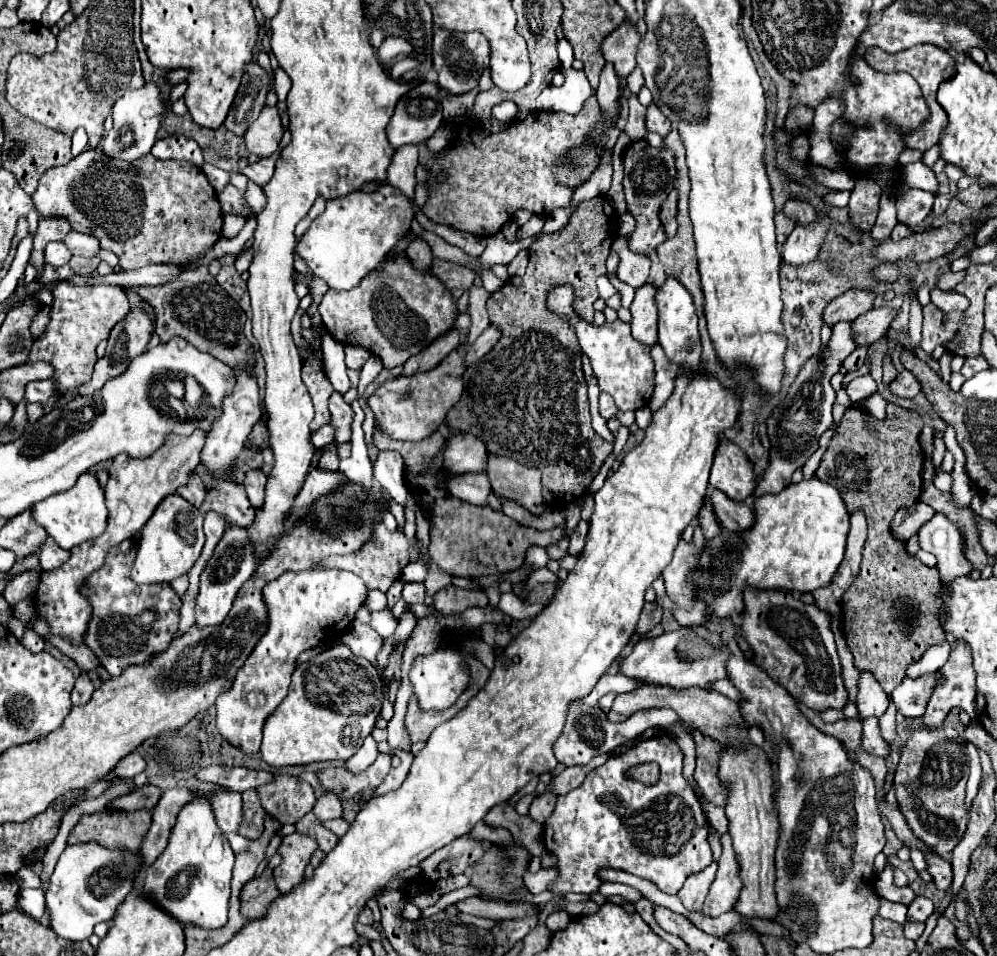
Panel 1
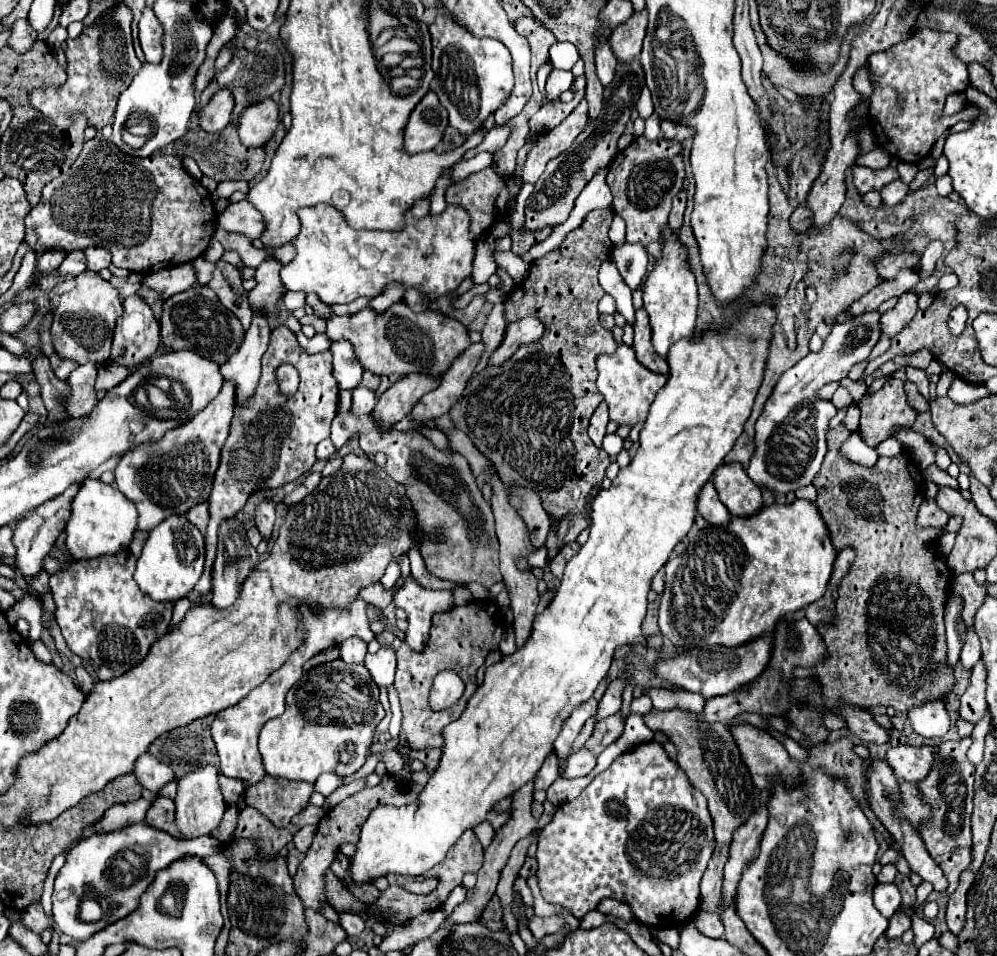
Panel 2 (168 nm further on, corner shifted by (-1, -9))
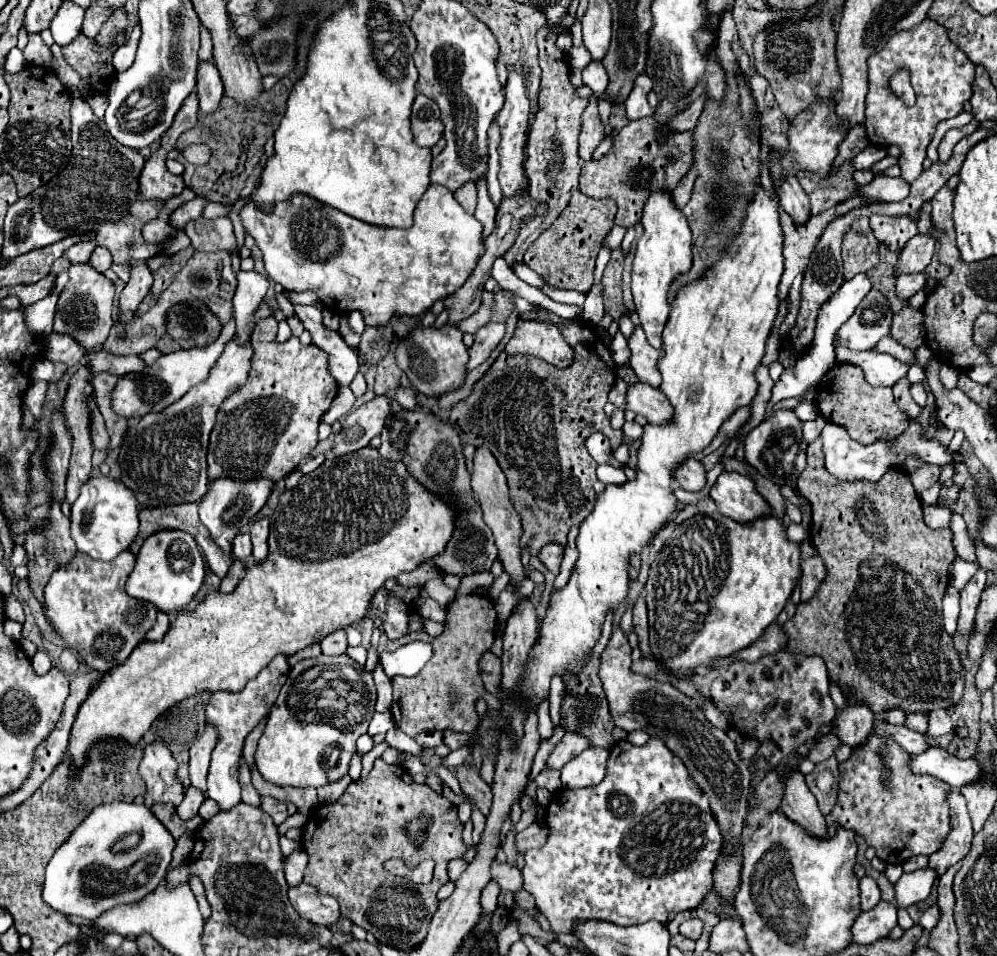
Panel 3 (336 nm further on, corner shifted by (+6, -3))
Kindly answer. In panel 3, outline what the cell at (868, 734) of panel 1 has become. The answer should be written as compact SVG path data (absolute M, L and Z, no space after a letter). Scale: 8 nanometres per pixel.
M928 746L922 754L912 754L910 768L916 774L938 776L940 780L948 782L956 790L962 784L968 784L980 776L980 766L976 764L974 758L960 760L960 758L948 754L940 746Z

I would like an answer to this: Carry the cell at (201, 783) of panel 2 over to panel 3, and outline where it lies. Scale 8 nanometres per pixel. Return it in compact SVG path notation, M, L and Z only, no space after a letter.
M206 724L206 732L190 748L190 762L188 762L190 764L190 782L202 794L206 794L206 776L208 776L210 754L212 754L214 744L216 744L216 728Z

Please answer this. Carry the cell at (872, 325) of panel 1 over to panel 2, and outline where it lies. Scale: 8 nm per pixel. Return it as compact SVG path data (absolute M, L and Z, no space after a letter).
M905 292L903 296L899 296L897 306L883 314L881 326L887 336L893 338L907 326L907 322L911 322L911 318L917 312L917 300L919 300L919 296L915 292Z

